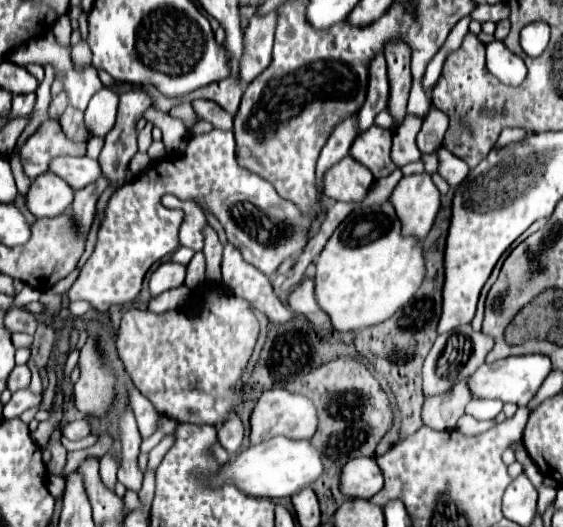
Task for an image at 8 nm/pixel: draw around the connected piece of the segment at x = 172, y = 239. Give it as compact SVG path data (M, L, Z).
M350 118L334 128L322 148L316 164L318 202L310 208L310 212L300 212L294 202L280 198L268 180L236 162L236 142L232 130L212 130L190 138L188 150L182 156L150 164L140 176L124 184L118 194L114 192L110 208L106 210L98 230L98 244L68 290L68 300L86 300L96 310L106 312L112 304L124 304L136 298L150 266L178 248L178 228L184 212L164 208L160 202L160 196L164 194L174 194L180 200L194 198L202 208L210 208L226 230L228 242L242 250L244 260L274 278L278 266L292 256L294 250L306 246L310 230L314 230L314 226L326 216L322 210L322 178L334 164L348 156L354 138L354 118Z

